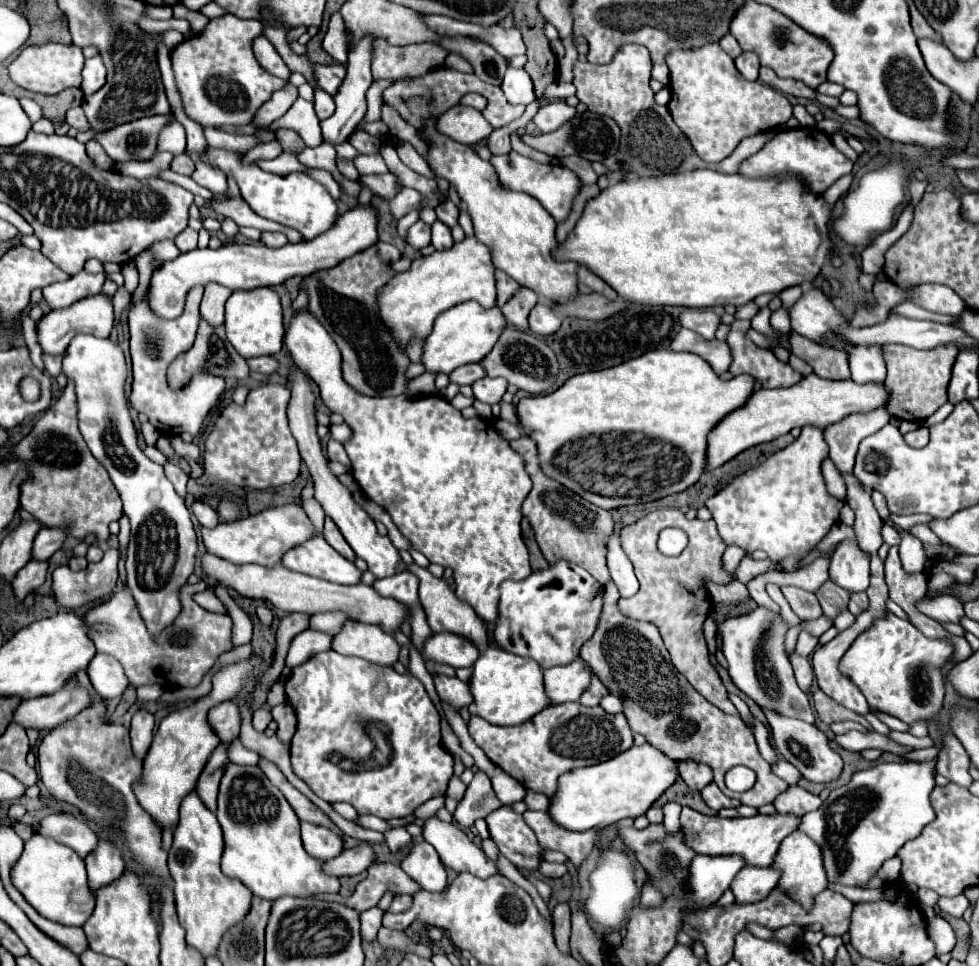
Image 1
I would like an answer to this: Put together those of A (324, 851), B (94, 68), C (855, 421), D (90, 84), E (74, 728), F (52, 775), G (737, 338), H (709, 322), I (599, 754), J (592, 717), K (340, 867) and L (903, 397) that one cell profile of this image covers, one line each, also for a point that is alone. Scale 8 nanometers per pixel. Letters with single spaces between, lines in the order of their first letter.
A
B D
C
E F
G
H
I J
K
L

